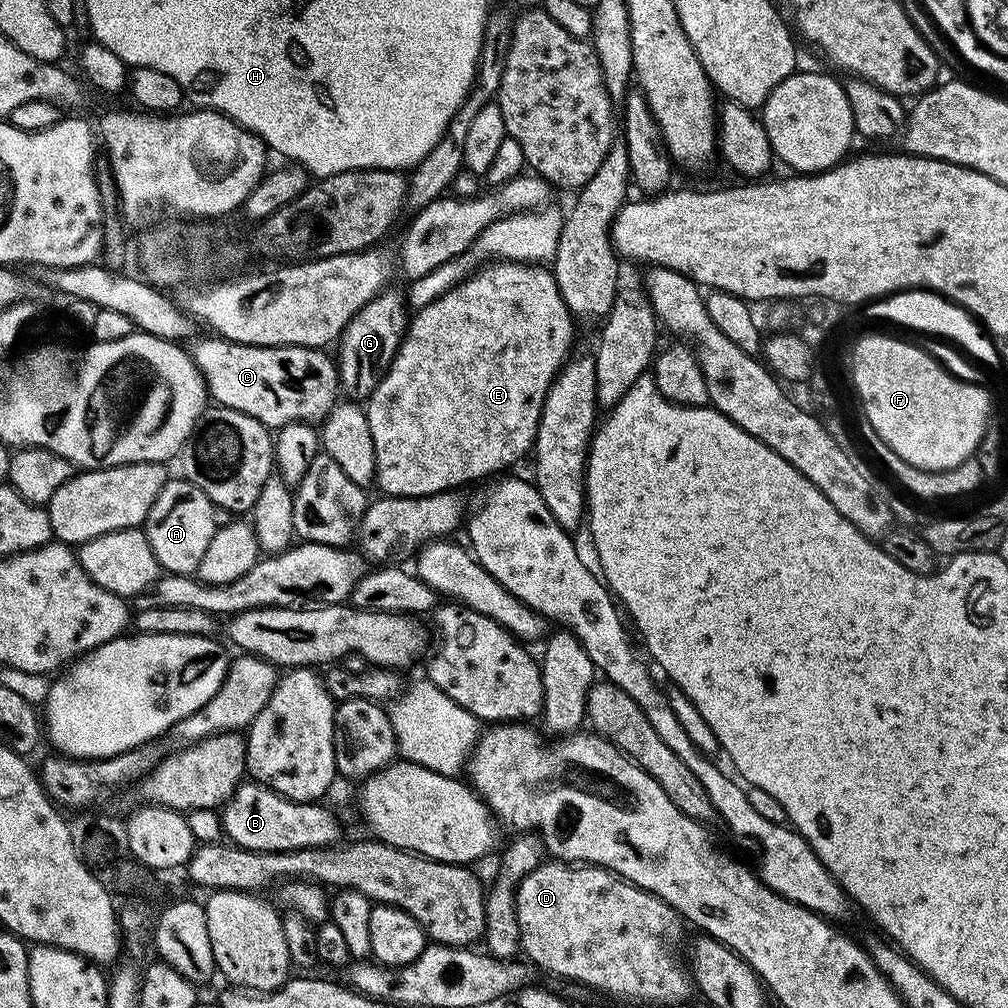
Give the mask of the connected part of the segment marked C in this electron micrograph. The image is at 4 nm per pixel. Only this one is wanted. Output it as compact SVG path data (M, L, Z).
M223 338L195 341L194 359L198 370L204 375L208 387L208 395L221 408L233 408L239 412L250 414L250 418L258 418L258 422L267 424L275 430L299 420L309 422L323 421L328 411L338 402L338 364L327 355L327 351L318 348L259 348L249 344L233 344Z

